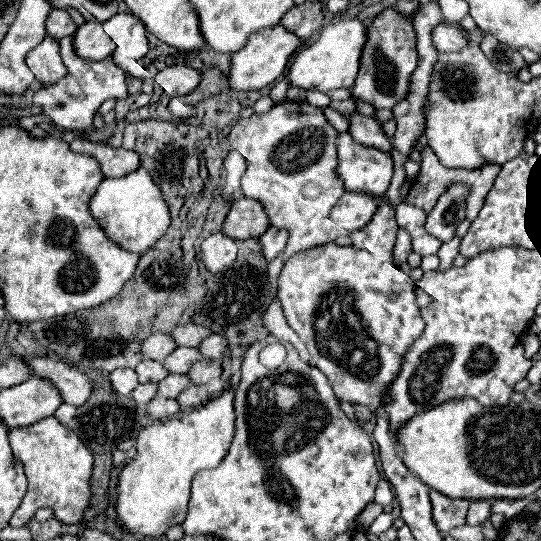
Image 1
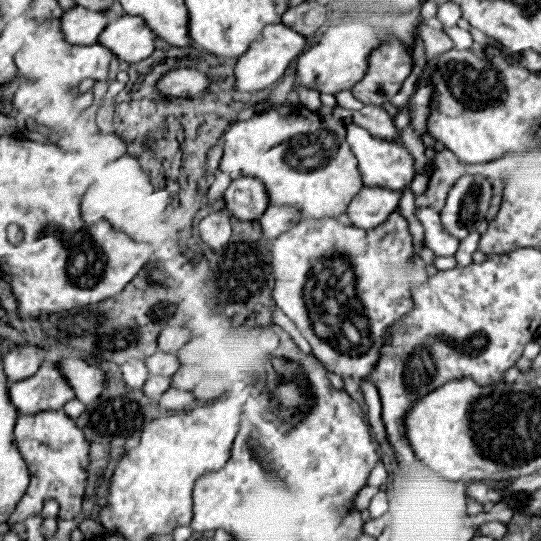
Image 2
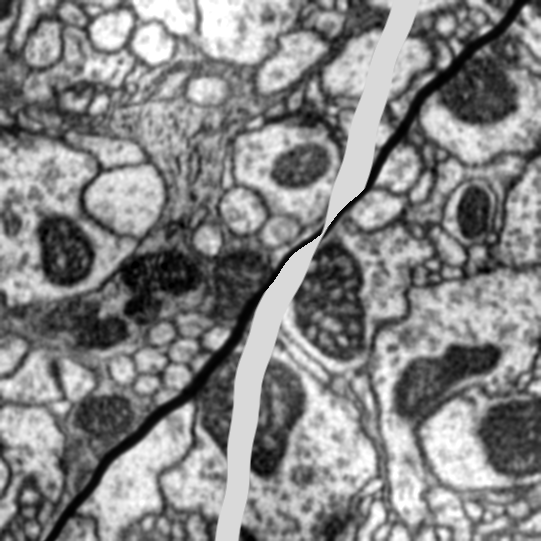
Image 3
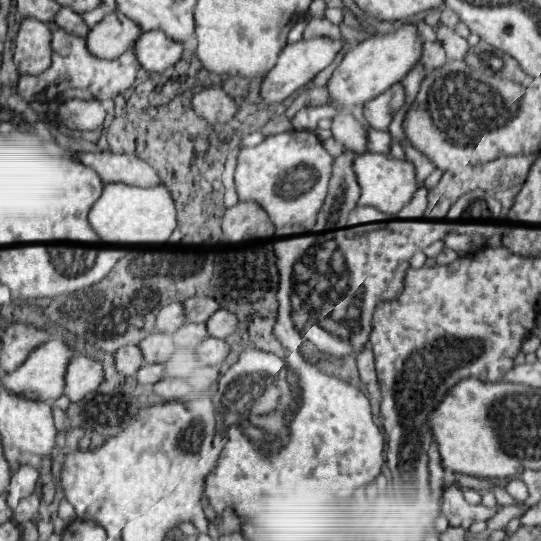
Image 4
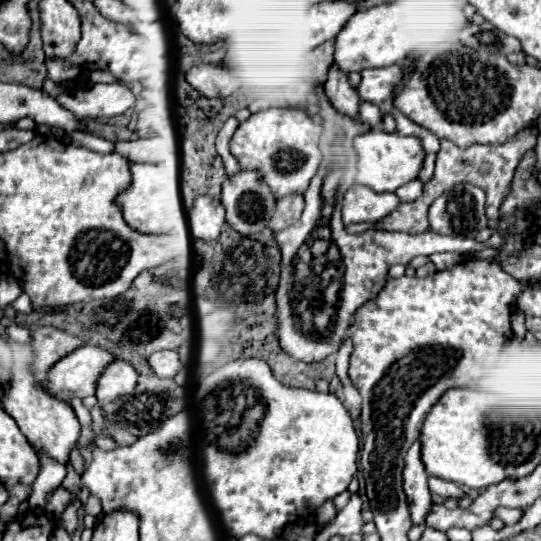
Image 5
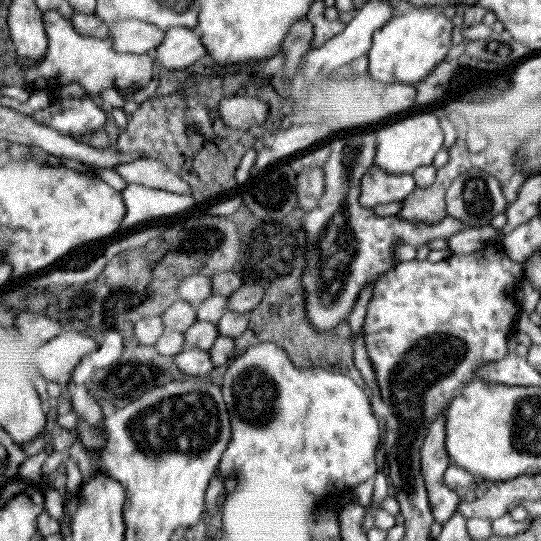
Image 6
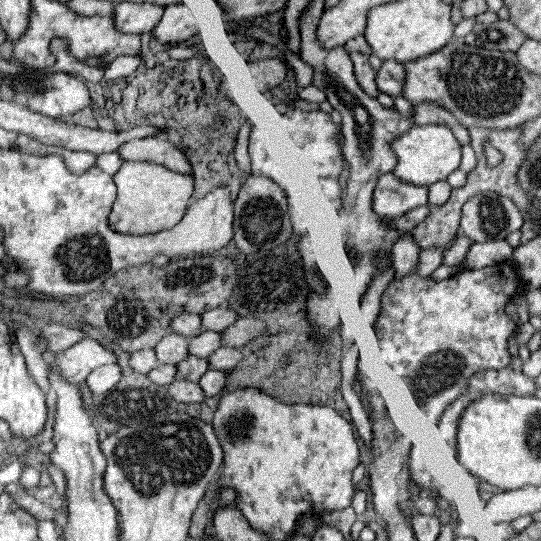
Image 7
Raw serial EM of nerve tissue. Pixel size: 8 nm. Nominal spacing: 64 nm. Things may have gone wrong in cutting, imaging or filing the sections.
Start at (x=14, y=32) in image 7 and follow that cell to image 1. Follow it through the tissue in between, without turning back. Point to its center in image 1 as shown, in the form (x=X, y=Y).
(x=44, y=61)

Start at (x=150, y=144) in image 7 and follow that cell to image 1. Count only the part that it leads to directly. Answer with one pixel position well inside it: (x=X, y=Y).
(x=116, y=163)

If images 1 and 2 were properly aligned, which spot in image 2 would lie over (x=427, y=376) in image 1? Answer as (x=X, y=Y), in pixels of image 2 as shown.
(x=422, y=357)

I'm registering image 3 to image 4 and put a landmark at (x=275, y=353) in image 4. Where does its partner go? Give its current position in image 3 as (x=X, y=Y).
(x=281, y=350)

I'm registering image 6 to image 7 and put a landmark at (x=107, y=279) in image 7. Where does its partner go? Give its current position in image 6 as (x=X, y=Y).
(x=105, y=264)

